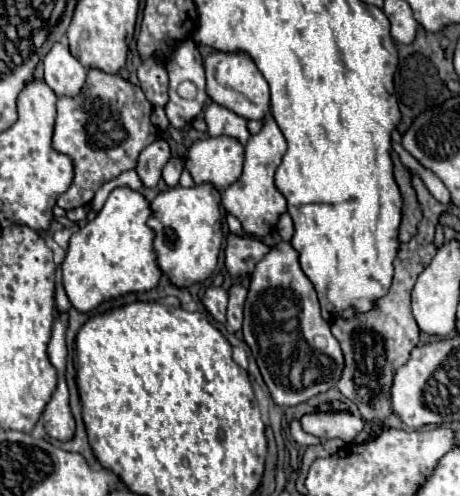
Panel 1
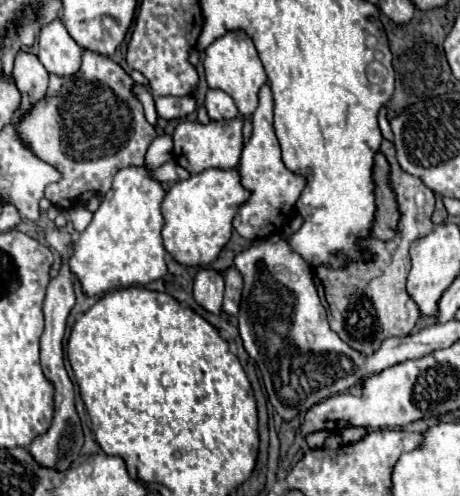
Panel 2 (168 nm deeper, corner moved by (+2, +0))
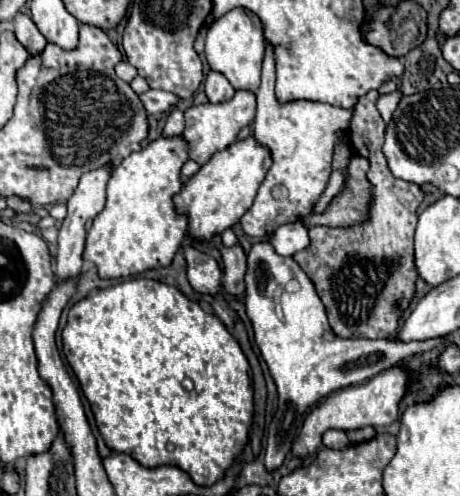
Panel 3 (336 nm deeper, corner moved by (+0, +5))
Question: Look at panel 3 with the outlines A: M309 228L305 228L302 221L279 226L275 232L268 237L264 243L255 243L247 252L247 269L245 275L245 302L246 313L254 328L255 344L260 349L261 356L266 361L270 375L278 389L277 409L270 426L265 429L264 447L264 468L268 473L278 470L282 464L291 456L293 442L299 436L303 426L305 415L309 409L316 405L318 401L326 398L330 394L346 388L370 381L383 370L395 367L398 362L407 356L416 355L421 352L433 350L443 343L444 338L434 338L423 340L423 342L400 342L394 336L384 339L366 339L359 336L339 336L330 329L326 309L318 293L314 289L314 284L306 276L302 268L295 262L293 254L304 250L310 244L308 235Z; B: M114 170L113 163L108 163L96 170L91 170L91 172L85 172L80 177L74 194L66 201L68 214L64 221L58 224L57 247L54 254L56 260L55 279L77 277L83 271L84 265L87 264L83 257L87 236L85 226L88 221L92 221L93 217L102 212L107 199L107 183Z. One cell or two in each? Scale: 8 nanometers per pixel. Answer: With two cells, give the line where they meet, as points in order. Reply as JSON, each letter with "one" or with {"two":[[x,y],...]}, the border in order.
{"A":{"two":[[267,240],[279,255],[290,255],[292,257]]},"B":"one"}

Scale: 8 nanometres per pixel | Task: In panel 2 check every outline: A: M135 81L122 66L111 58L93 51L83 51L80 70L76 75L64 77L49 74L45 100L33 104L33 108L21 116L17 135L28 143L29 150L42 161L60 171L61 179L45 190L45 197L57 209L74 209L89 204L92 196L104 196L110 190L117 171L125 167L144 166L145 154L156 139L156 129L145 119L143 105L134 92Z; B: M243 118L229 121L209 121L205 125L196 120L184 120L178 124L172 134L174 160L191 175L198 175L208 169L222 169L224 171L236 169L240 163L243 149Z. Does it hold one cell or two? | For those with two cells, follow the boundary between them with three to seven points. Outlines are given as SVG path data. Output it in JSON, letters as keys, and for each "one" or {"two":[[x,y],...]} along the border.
{"A":"one","B":"one"}

